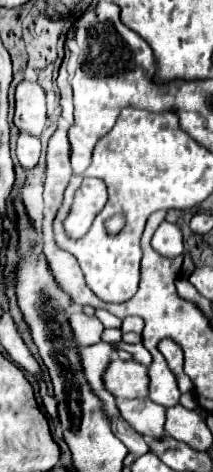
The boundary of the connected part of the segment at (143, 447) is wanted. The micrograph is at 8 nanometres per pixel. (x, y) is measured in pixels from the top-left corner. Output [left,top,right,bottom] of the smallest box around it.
[123,430,149,456]

